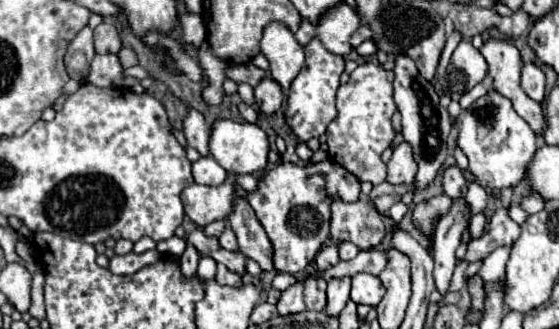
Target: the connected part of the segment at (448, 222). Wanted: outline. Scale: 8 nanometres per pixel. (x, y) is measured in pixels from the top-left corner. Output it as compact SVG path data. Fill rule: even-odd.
M454 199L448 215L440 217L434 231L434 279L436 289L446 295L450 287L450 279L456 267L456 249L460 245L462 231L468 223L468 207L464 199Z

